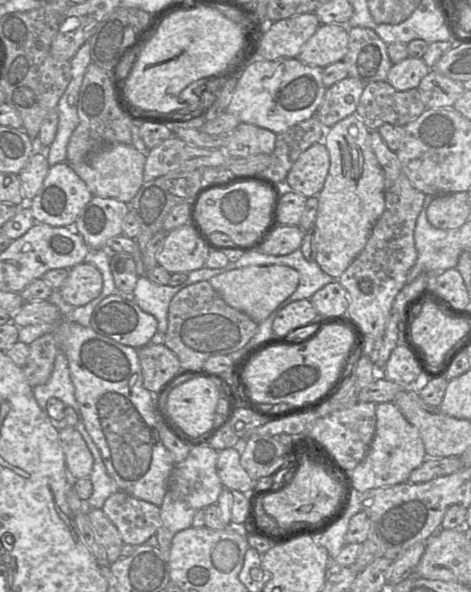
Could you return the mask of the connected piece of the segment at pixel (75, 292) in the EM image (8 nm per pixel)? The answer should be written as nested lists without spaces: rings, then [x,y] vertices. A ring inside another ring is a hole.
[[[90,262],[79,263],[69,269],[68,276],[59,289],[62,299],[71,307],[86,305],[102,291],[100,271]]]

